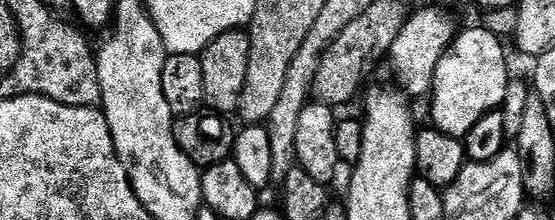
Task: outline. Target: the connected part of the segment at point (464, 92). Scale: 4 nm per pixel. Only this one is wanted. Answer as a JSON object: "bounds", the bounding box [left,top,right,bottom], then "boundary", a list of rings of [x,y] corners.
{"bounds":[436,26,511,139],"boundary":[[[485,26],[460,31],[454,37],[436,69],[436,129],[452,138],[464,139],[485,114],[502,107],[511,79],[502,44],[502,39]]]}

